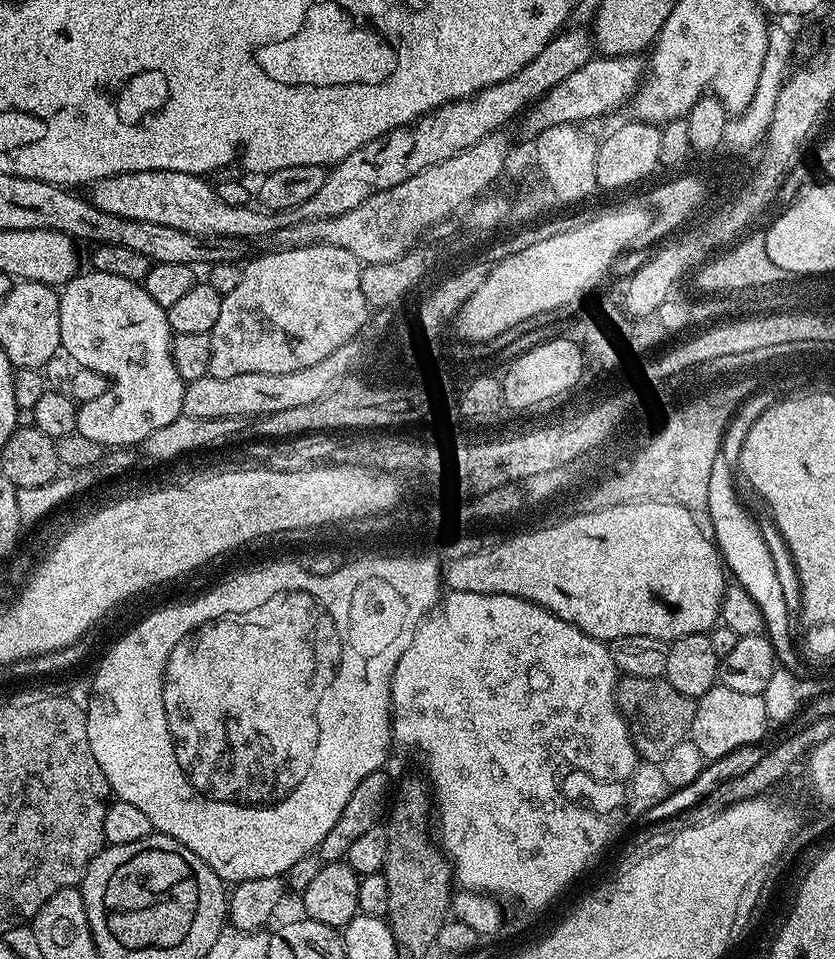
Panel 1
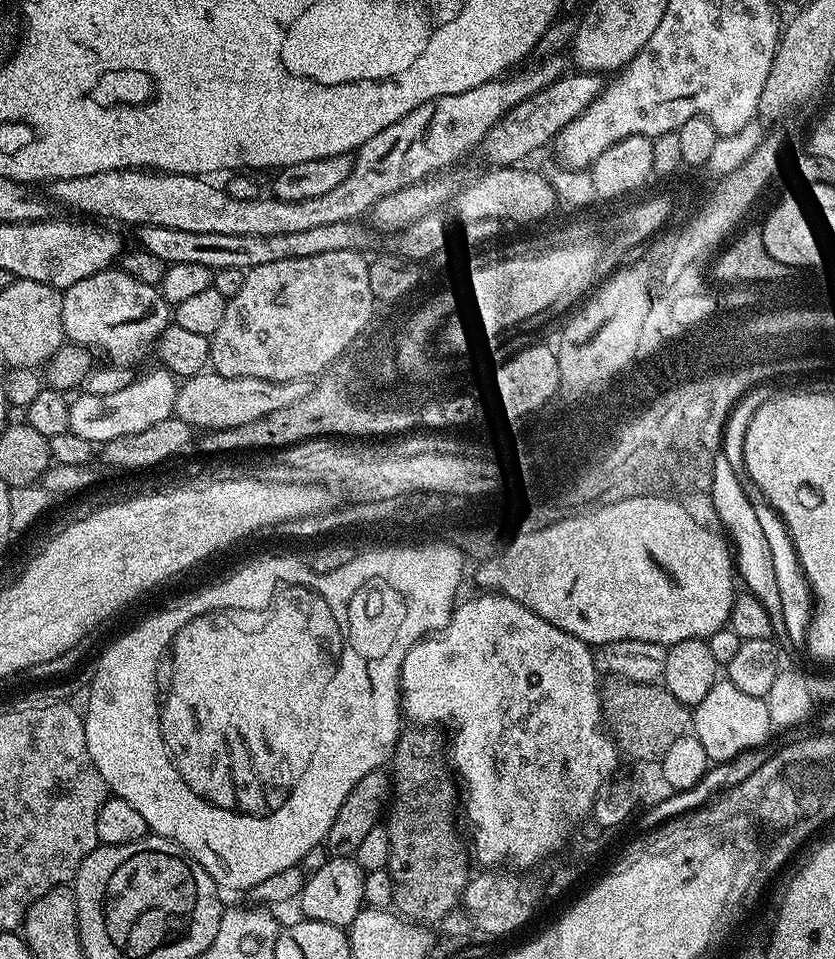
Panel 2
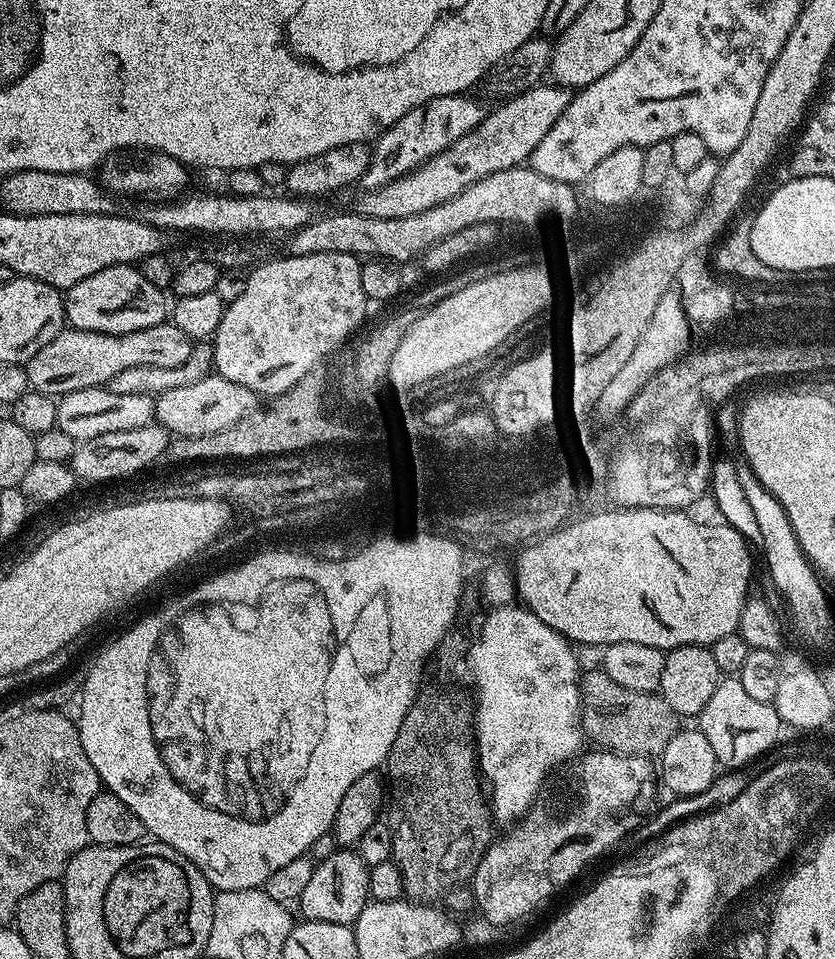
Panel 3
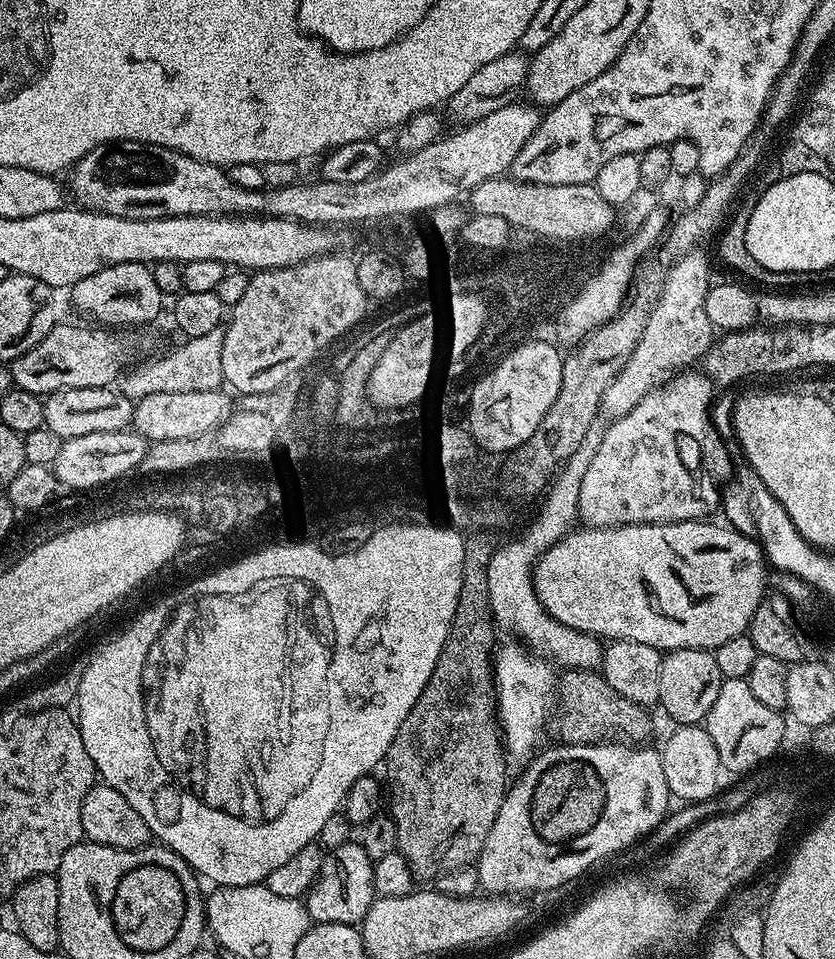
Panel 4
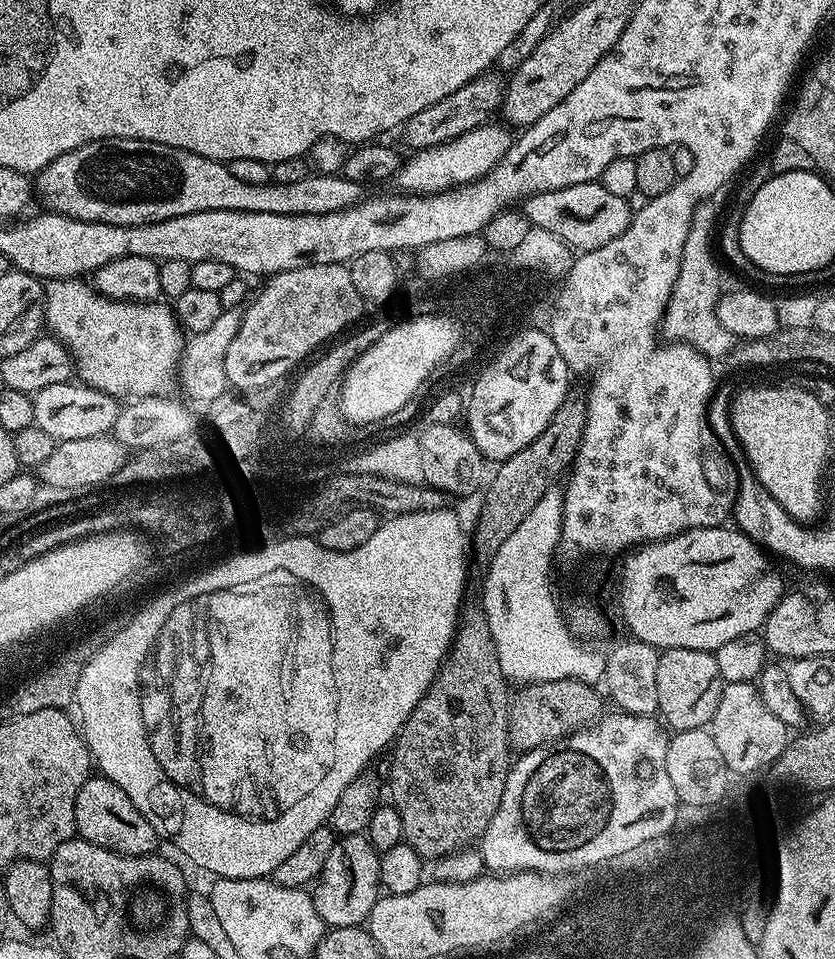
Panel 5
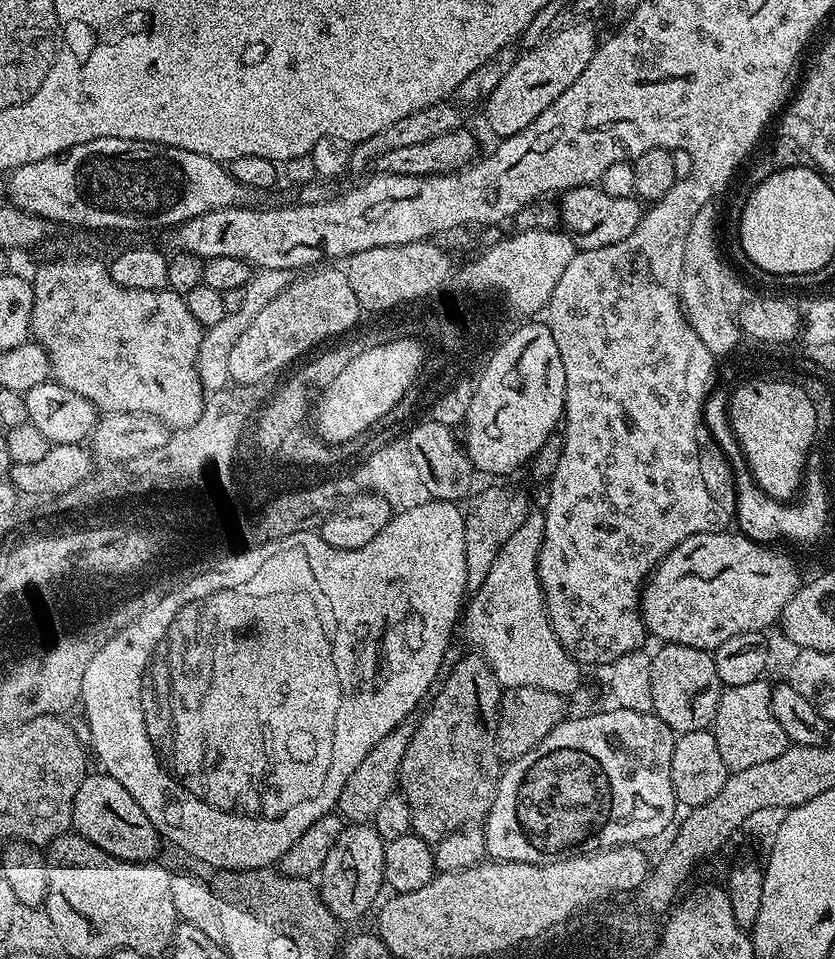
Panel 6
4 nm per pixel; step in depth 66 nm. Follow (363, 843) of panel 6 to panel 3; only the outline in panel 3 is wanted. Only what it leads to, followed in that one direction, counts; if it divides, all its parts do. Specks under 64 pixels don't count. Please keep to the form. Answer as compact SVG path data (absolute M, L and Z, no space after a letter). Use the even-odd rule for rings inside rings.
M337 850L325 861L317 863L310 874L310 882L306 885L306 890L302 890L298 901L301 917L304 920L355 925L358 914L362 914L370 902L368 869L368 864L356 850Z

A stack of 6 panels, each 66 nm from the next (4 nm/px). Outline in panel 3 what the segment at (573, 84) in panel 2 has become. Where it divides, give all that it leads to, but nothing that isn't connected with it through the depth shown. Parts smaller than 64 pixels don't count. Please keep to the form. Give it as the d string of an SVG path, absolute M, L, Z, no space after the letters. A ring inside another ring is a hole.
M541 82L522 94L507 97L503 102L497 103L500 105L493 112L491 109L485 114L482 122L478 126L474 126L474 130L470 130L470 134L458 138L458 142L454 142L454 146L442 150L442 154L430 158L410 174L406 174L394 182L386 182L386 186L361 191L359 193L361 196L354 204L354 211L374 218L406 218L410 214L422 214L422 210L430 210L434 206L462 194L462 190L474 186L474 182L486 178L490 174L498 174L498 170L521 167L531 157L538 142L542 142L542 138L546 138L546 134L550 134L550 126L554 126L554 122L558 122L558 118L562 116L562 110L566 110L572 97L573 93L569 89L557 86L552 82Z

